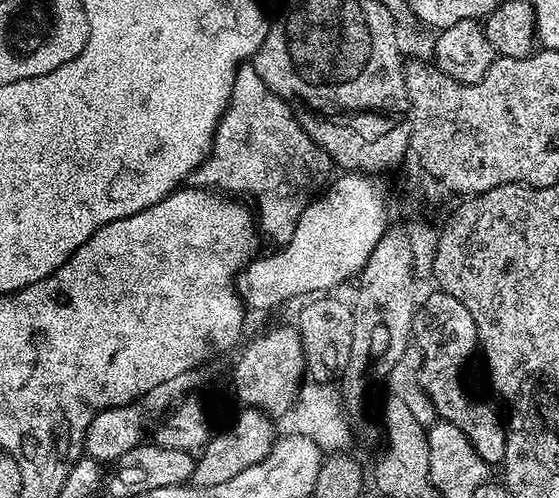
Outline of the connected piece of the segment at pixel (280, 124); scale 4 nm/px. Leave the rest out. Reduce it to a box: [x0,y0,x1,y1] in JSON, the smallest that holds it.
[191,65,333,245]

